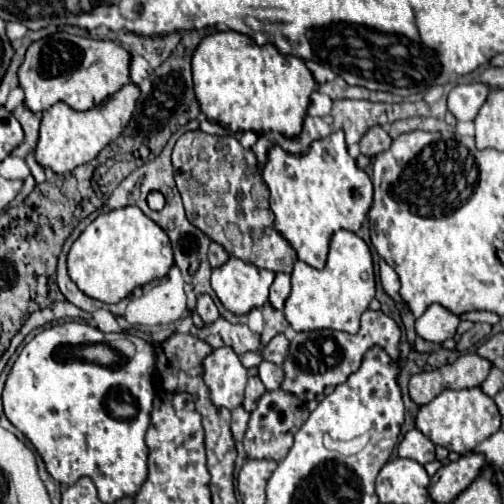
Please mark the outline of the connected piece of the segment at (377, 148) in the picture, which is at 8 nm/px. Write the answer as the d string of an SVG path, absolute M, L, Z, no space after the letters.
M374 126L372 130L368 130L368 134L360 140L360 152L368 158L374 158L376 154L380 154L384 150L380 136L388 136L380 126Z

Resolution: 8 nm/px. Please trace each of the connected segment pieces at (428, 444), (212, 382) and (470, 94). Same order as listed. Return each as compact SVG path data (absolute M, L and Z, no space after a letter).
M412 428L404 434L402 442L398 444L398 456L400 458L412 458L420 464L432 462L436 458L434 442L428 436L424 436L418 428Z
M230 346L214 348L204 356L200 366L214 406L228 410L242 406L248 374L240 362L240 356Z
M458 84L448 94L448 110L456 120L474 120L488 98L488 92L490 88L486 84Z

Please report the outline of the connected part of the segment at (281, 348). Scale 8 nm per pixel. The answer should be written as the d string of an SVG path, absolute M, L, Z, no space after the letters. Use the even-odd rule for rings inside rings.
M284 334L274 336L274 338L264 346L264 350L262 350L262 358L280 366L280 364L284 362L284 356L286 356L288 344L290 344L290 342L284 338Z

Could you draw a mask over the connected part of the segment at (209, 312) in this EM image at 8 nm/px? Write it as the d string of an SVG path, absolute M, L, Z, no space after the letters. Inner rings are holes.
M204 294L204 296L198 298L196 312L198 312L200 318L204 320L204 324L212 324L212 322L216 322L216 318L220 316L220 314L218 314L218 308L216 308L216 304L214 304L214 300L212 300L208 294Z

